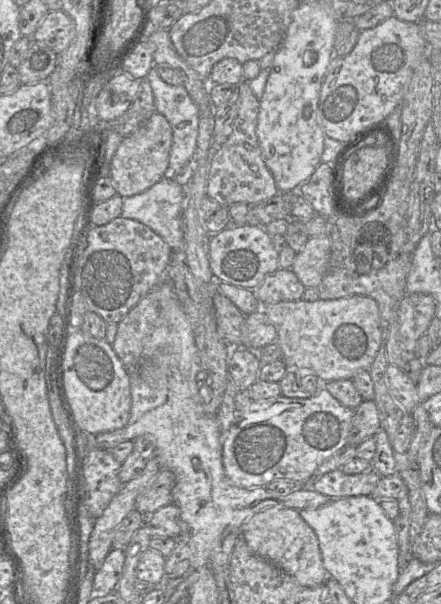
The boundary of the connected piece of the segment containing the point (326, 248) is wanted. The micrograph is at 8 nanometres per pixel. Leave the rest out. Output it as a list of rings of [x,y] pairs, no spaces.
[[[328,235],[309,237],[304,248],[296,253],[291,267],[307,288],[317,288],[321,283],[330,256],[331,243]]]

